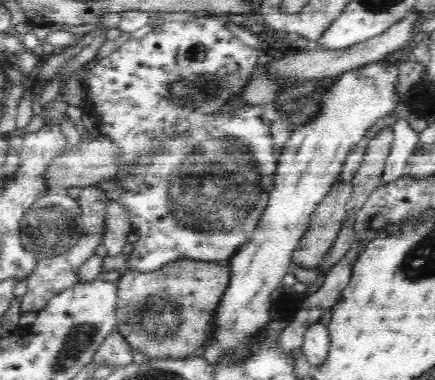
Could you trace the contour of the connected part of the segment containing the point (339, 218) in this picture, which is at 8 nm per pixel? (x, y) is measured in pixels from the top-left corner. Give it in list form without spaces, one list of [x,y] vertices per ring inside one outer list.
[[[340,180],[331,187],[330,192],[326,194],[326,198],[315,206],[315,211],[311,214],[307,229],[303,237],[299,240],[298,249],[294,250],[291,263],[292,265],[305,269],[316,269],[326,258],[326,254],[330,252],[330,248],[334,246],[336,237],[342,228],[345,216],[347,215],[347,202],[351,197],[353,187],[351,183],[344,183]]]

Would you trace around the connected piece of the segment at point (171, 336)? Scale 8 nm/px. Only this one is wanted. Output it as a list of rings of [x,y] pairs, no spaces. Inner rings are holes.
[[[179,259],[152,272],[129,271],[117,281],[118,308],[115,330],[122,333],[132,350],[144,352],[155,359],[167,356],[174,358],[189,355],[200,356],[203,343],[207,342],[207,336],[211,334],[215,310],[229,285],[230,275],[227,263],[197,262],[192,259]]]

